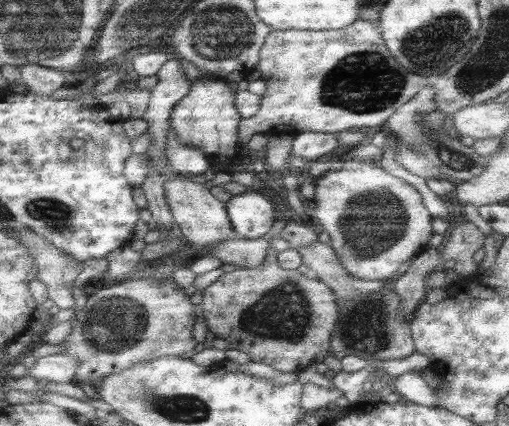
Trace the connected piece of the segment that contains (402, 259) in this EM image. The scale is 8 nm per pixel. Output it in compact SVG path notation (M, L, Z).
M344 163L340 170L328 170L315 178L314 203L316 208L309 210L310 218L320 224L320 231L330 236L330 247L338 254L340 263L348 275L370 280L383 281L398 276L401 265L408 264L428 248L433 235L430 212L423 204L419 191L403 179L388 174L374 163Z

